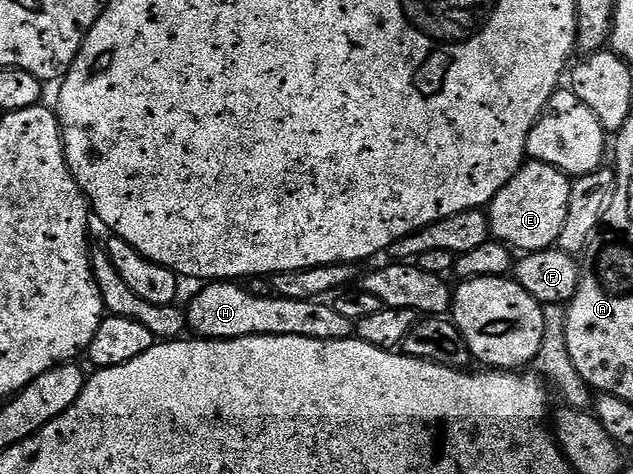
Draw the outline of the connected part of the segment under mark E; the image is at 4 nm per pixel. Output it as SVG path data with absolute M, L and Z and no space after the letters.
M524 161L518 172L497 192L489 207L491 238L519 252L550 250L558 243L569 212L572 179L544 162Z

